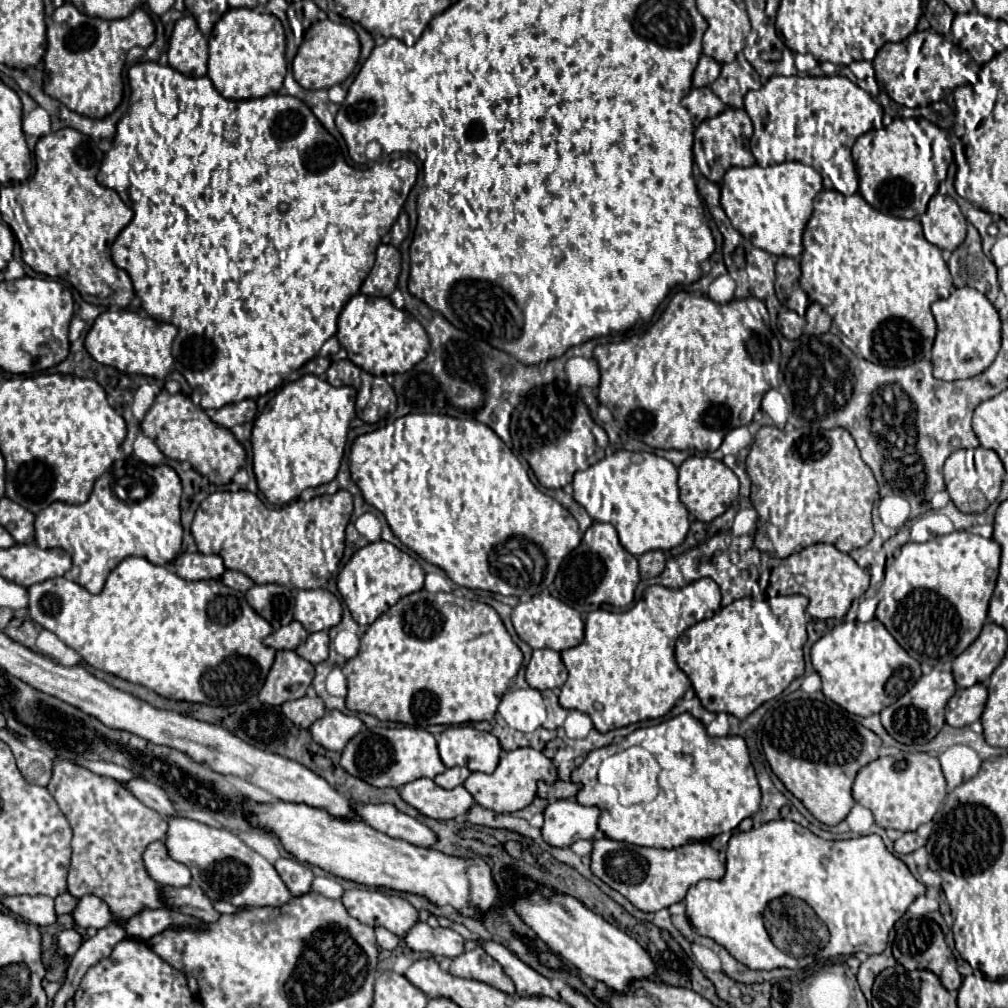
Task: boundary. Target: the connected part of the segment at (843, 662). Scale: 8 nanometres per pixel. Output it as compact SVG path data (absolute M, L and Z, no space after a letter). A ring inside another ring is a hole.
M875 618L869 622L843 622L819 638L811 648L813 668L823 682L823 694L857 716L873 716L893 704L921 678L921 666L911 658L885 626Z

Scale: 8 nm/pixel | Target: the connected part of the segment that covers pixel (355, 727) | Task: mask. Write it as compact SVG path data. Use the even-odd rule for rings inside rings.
M329 710L311 726L311 736L317 744L327 750L341 752L345 744L363 728L363 722L357 716L347 716L339 710Z

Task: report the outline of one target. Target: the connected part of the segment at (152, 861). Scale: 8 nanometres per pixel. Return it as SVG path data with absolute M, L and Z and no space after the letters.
M161 840L149 844L143 852L143 864L149 876L159 884L169 886L189 886L191 884L191 872L185 868L185 864L175 862L169 858L167 848Z

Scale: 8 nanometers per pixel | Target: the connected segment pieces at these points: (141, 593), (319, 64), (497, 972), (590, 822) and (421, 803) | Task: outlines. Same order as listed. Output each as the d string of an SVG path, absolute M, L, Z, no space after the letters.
M127 556L109 574L99 594L87 592L63 576L33 584L29 588L29 612L35 624L53 632L93 668L141 684L171 700L209 706L241 704L241 700L259 694L275 658L275 650L263 644L263 638L269 636L273 628L265 618L253 612L243 592L225 586L221 580L183 580L166 567L155 566L139 556Z
M329 18L319 20L303 36L303 44L299 46L297 56L293 58L293 76L303 88L309 90L331 88L335 84L341 84L355 70L359 52L359 38L351 26L331 22Z
M473 948L461 956L455 956L451 960L449 972L453 976L485 982L501 992L507 992L507 994L515 994L513 982L507 978L503 968L483 948Z
M553 800L545 808L543 840L549 846L571 846L577 840L589 840L597 832L599 808L581 806L577 800Z
M419 778L405 784L403 788L399 788L399 794L407 804L435 820L457 818L475 804L473 796L463 786L445 790L429 778Z

